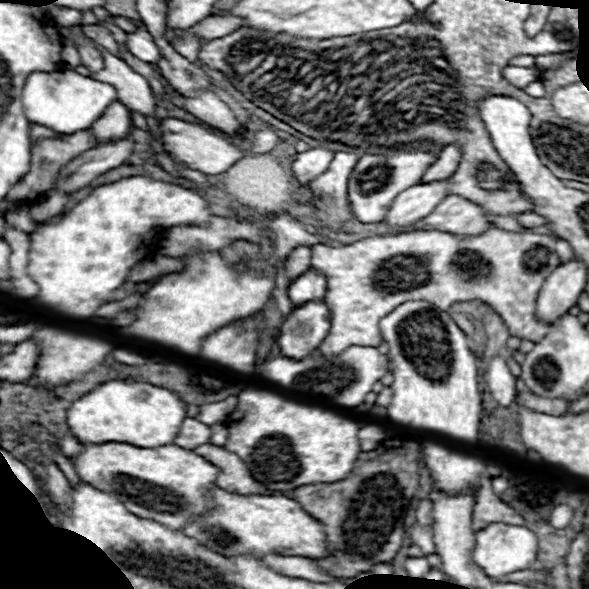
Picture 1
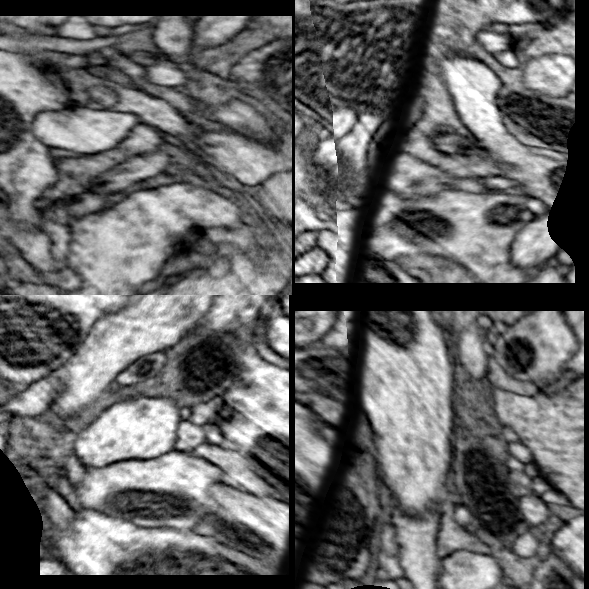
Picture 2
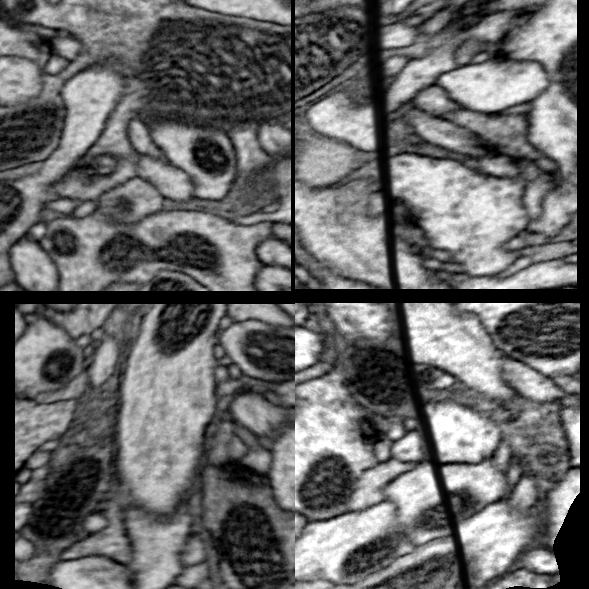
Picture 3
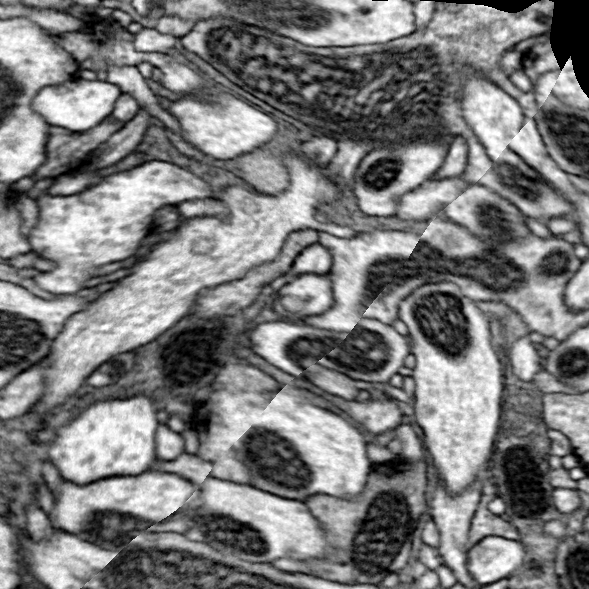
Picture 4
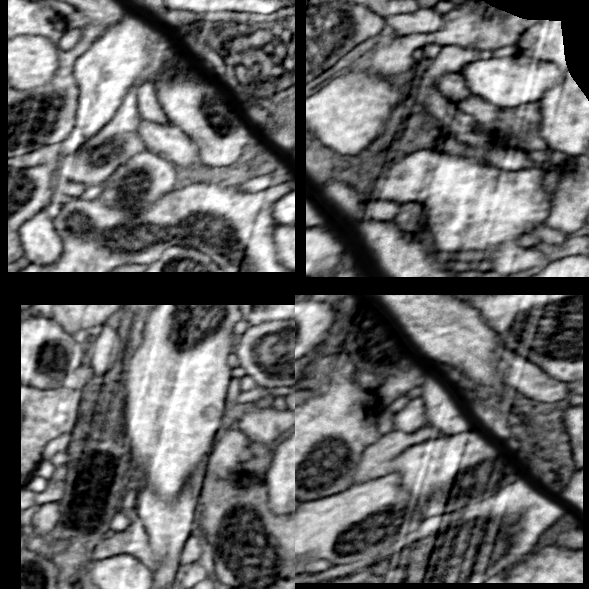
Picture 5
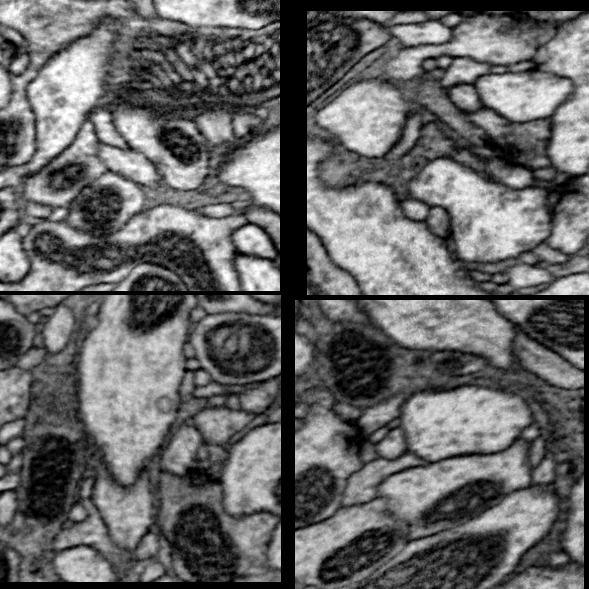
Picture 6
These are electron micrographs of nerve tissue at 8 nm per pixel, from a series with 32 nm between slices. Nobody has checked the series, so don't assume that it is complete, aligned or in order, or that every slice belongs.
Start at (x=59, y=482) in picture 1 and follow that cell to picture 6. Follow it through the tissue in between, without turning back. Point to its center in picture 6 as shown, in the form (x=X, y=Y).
(x=544, y=473)

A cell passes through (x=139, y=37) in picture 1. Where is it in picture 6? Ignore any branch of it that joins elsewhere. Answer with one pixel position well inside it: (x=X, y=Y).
(x=432, y=33)

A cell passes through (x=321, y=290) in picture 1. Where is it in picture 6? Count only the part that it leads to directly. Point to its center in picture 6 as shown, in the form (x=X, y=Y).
(x=250, y=240)

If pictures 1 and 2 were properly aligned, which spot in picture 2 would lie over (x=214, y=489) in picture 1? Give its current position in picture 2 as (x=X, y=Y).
(x=226, y=489)

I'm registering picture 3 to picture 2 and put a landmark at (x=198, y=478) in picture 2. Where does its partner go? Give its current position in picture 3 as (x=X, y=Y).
(x=402, y=495)

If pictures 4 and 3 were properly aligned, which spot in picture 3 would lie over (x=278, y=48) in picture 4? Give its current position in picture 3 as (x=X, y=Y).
(x=300, y=32)

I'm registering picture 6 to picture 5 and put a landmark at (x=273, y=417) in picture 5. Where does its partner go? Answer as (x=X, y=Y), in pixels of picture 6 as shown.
(x=227, y=415)

